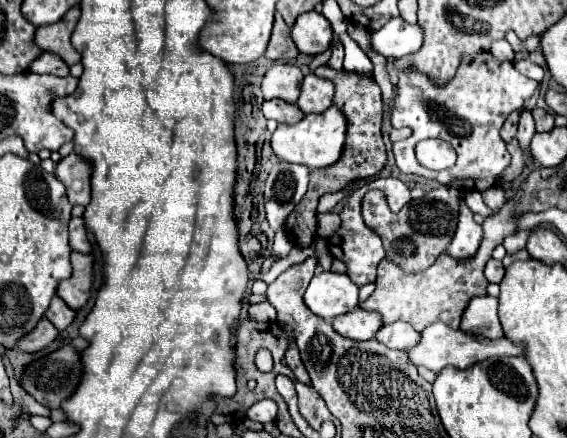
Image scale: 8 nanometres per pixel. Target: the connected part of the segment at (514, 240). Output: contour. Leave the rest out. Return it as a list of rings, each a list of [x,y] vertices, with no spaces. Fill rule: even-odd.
[[[526,230],[526,232],[516,232],[516,234],[506,236],[506,240],[502,242],[502,244],[504,244],[504,248],[506,248],[506,252],[508,252],[508,254],[512,254],[512,252],[516,252],[516,250],[522,250],[522,248],[526,246],[528,234],[530,234],[530,232]]]

